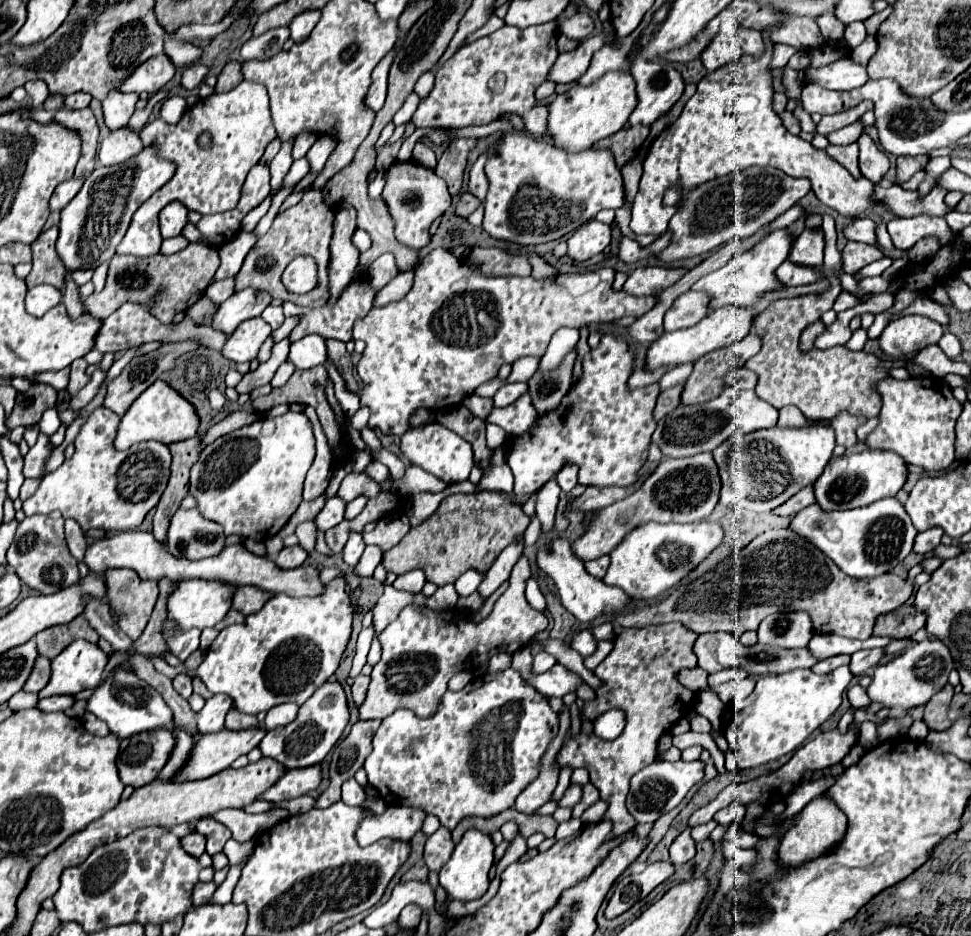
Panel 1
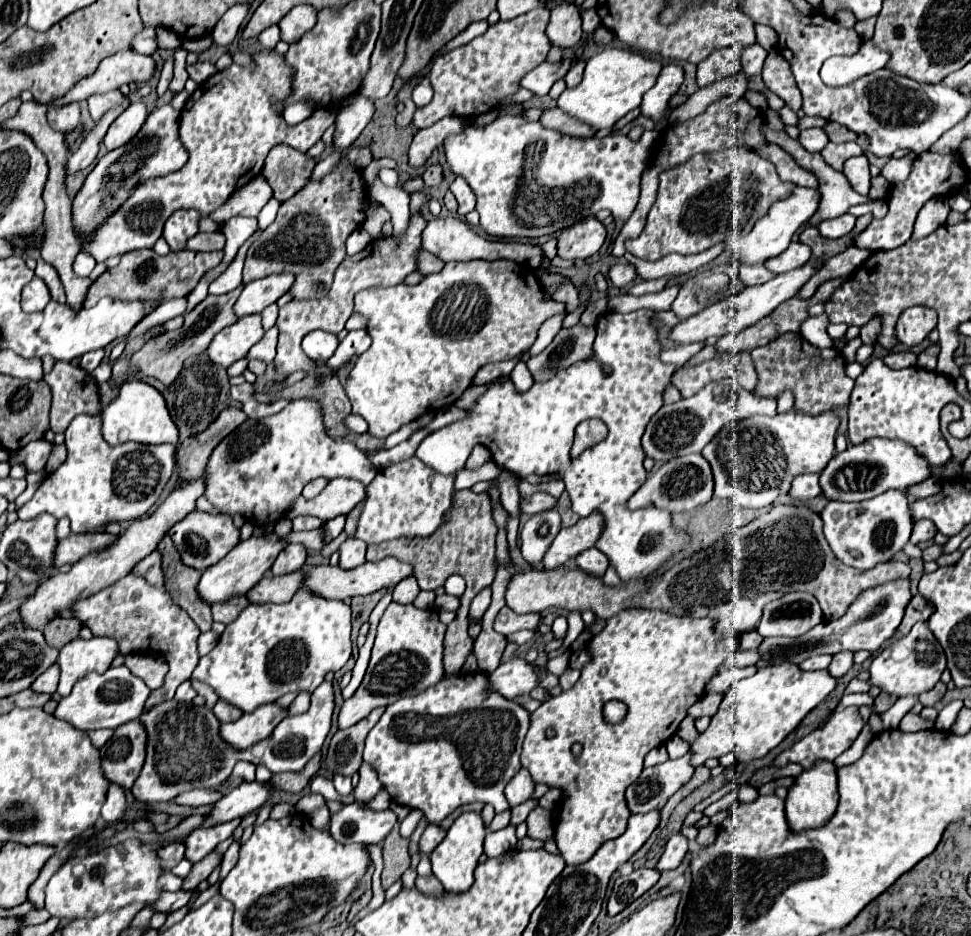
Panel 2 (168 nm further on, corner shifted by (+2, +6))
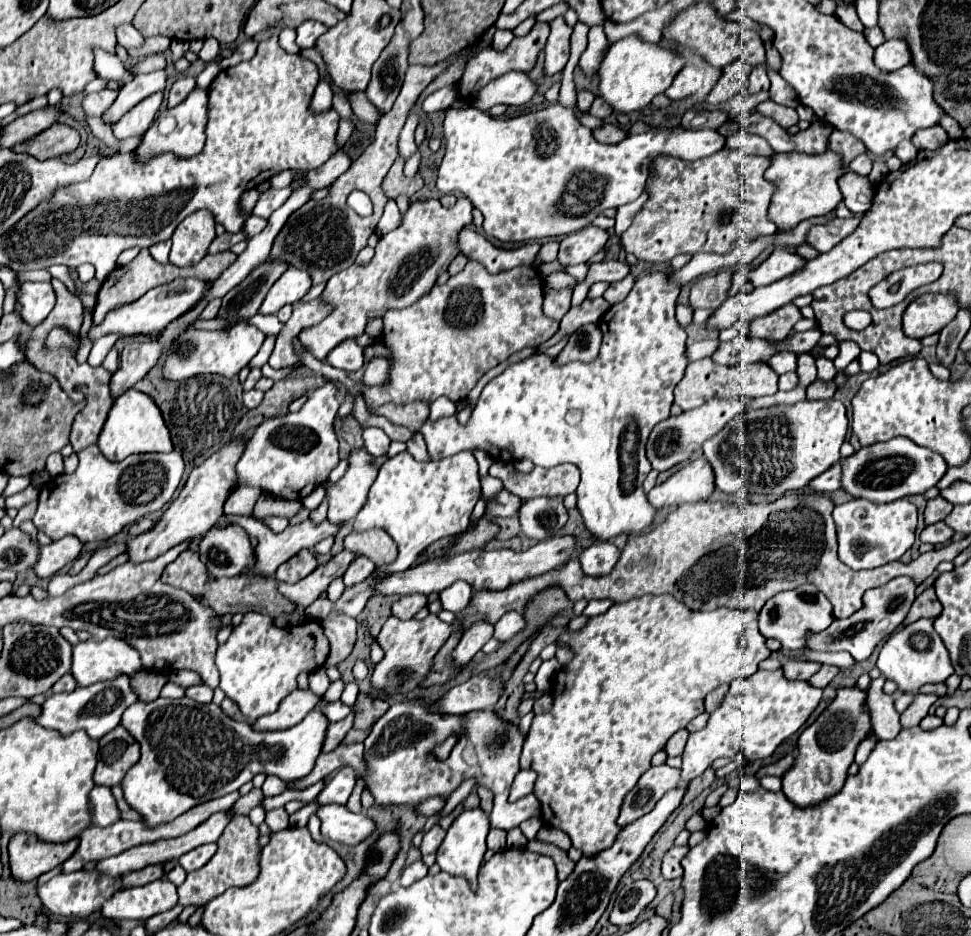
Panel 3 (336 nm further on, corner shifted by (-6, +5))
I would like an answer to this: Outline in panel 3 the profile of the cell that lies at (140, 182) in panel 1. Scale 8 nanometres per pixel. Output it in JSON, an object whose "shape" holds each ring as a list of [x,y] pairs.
{"shape":[[[195,88],[179,106],[159,112],[151,128],[145,132],[143,142],[133,150],[137,162],[147,162],[161,154],[175,154],[179,158],[191,158],[203,150],[205,144],[205,124],[207,124],[207,90]]]}

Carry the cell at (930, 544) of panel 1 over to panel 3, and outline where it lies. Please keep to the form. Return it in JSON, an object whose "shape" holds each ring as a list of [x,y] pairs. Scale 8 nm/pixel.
{"shape":[[[935,522],[923,528],[921,532],[921,542],[929,542],[929,544],[945,544],[949,542],[953,536],[953,530],[945,524],[945,522]]]}

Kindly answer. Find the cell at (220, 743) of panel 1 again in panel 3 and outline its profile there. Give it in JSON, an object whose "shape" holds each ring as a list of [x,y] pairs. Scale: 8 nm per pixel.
{"shape":[[[295,690],[291,696],[283,698],[283,704],[271,714],[261,716],[251,724],[257,732],[275,732],[275,730],[287,730],[295,724],[299,724],[319,702],[319,696],[315,696],[311,690]]]}

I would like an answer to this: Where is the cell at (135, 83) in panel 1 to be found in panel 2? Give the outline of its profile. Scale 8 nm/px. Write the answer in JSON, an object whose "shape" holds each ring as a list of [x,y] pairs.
{"shape":[[[119,51],[103,59],[95,75],[81,79],[61,99],[47,103],[47,109],[59,109],[75,101],[85,101],[93,93],[119,89],[121,85],[127,85],[127,83],[147,81],[153,75],[153,71],[155,71],[155,61],[149,55],[139,55],[135,51]]]}

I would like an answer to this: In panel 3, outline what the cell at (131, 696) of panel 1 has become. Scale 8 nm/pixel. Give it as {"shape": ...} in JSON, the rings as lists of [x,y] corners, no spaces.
{"shape":[[[117,676],[115,680],[105,680],[105,682],[95,682],[85,688],[75,688],[73,692],[61,692],[61,694],[51,694],[47,702],[43,704],[43,714],[37,718],[39,724],[45,728],[59,730],[61,734],[71,734],[75,730],[87,730],[87,734],[95,740],[103,738],[107,732],[119,726],[121,716],[127,706],[135,704],[135,690],[131,686],[129,676]]]}

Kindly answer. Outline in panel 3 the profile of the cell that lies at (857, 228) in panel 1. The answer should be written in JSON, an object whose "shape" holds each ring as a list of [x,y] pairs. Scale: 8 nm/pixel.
{"shape":[[[859,216],[853,218],[833,218],[827,224],[821,226],[813,226],[807,234],[807,242],[817,248],[819,252],[827,252],[831,250],[835,244],[839,244],[843,238],[847,238],[857,226],[859,226]]]}

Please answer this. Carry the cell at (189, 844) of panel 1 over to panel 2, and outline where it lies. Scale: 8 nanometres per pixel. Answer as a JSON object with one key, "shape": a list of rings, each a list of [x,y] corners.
{"shape":[[[171,843],[171,845],[167,845],[167,847],[161,847],[161,849],[157,851],[157,857],[161,859],[163,867],[171,871],[171,867],[183,859],[183,851],[185,851],[185,845],[181,845],[181,843]]]}

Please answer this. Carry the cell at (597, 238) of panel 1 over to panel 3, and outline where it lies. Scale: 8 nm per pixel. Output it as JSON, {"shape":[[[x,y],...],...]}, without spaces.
{"shape":[[[585,226],[579,232],[571,232],[561,240],[559,256],[557,260],[563,266],[569,264],[581,264],[593,258],[599,250],[603,250],[607,242],[607,232],[597,228],[597,226]]]}

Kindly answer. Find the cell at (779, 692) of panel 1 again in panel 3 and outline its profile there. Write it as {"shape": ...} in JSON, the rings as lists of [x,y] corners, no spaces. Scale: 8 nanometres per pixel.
{"shape":[[[783,668],[773,672],[759,670],[749,678],[735,680],[723,704],[711,714],[707,726],[689,736],[683,750],[681,780],[689,782],[701,776],[717,758],[733,758],[737,754],[737,742],[747,762],[771,756],[783,740],[793,736],[807,722],[821,702],[821,696],[823,688],[811,686],[807,680],[789,680]]]}

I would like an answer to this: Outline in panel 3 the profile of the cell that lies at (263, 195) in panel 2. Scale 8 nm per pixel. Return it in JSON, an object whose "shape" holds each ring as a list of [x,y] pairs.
{"shape":[[[269,188],[261,194],[257,206],[255,206],[255,216],[261,216],[261,218],[269,218],[279,206],[285,204],[285,200],[291,196],[291,188],[281,188],[281,190],[275,190],[275,188]]]}

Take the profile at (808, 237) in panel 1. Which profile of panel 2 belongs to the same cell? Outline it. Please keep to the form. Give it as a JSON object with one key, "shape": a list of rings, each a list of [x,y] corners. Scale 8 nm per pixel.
{"shape":[[[795,241],[795,243],[791,243],[791,245],[787,247],[787,251],[783,251],[783,253],[777,255],[777,257],[767,259],[763,265],[765,265],[771,273],[779,275],[779,273],[785,273],[785,271],[803,267],[803,263],[807,263],[807,259],[811,259],[811,249],[809,249],[807,245]]]}

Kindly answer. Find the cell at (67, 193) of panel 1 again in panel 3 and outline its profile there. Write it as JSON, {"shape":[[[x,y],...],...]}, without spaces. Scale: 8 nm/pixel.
{"shape":[[[157,70],[151,74],[139,74],[133,78],[133,82],[125,84],[119,90],[117,100],[113,102],[113,106],[101,116],[103,124],[113,128],[115,120],[119,120],[119,116],[127,114],[135,104],[139,104],[141,100],[145,100],[147,96],[159,92],[165,88],[165,70]]]}

